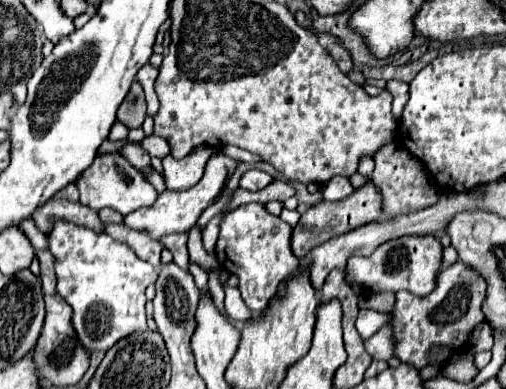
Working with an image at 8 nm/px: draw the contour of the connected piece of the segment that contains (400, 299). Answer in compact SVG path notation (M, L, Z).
M461 260L451 264L449 268L441 270L437 276L435 290L425 296L413 296L409 292L397 292L397 302L391 314L377 312L377 310L361 310L357 316L357 330L363 338L369 338L377 328L381 328L387 320L393 324L395 332L395 356L401 362L413 364L415 368L429 366L429 348L433 344L449 346L453 350L465 350L467 338L473 332L473 328L485 320L481 312L481 304L485 300L485 280L483 276L471 268L465 266Z

